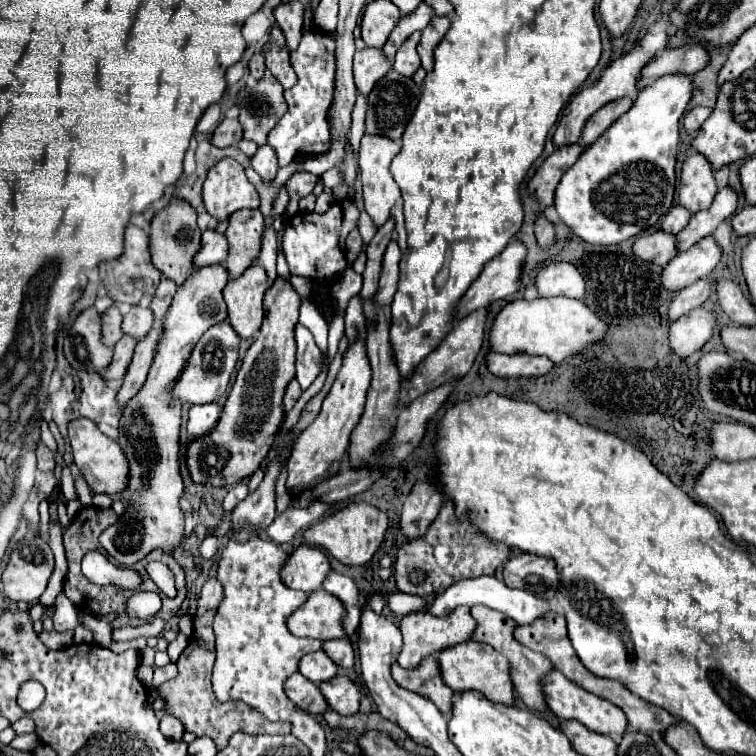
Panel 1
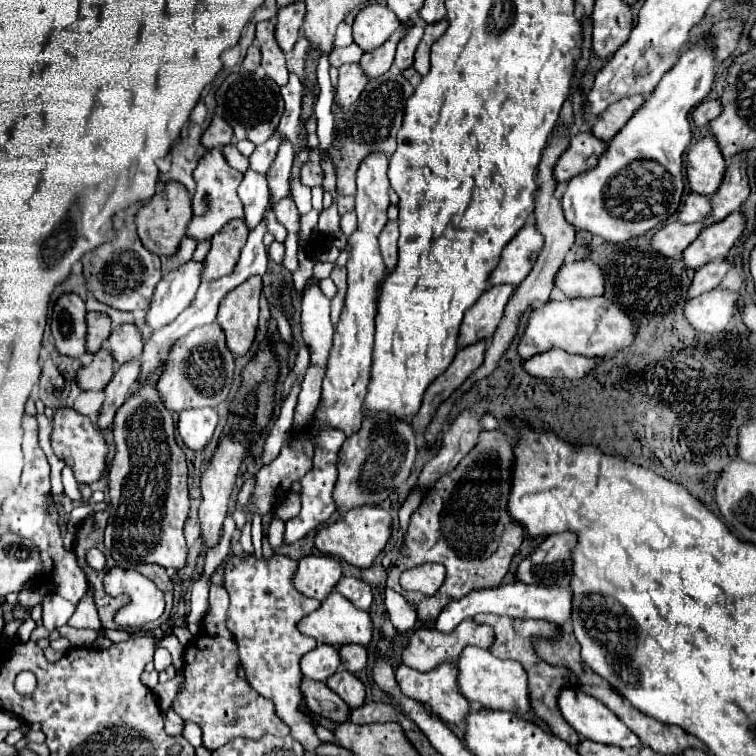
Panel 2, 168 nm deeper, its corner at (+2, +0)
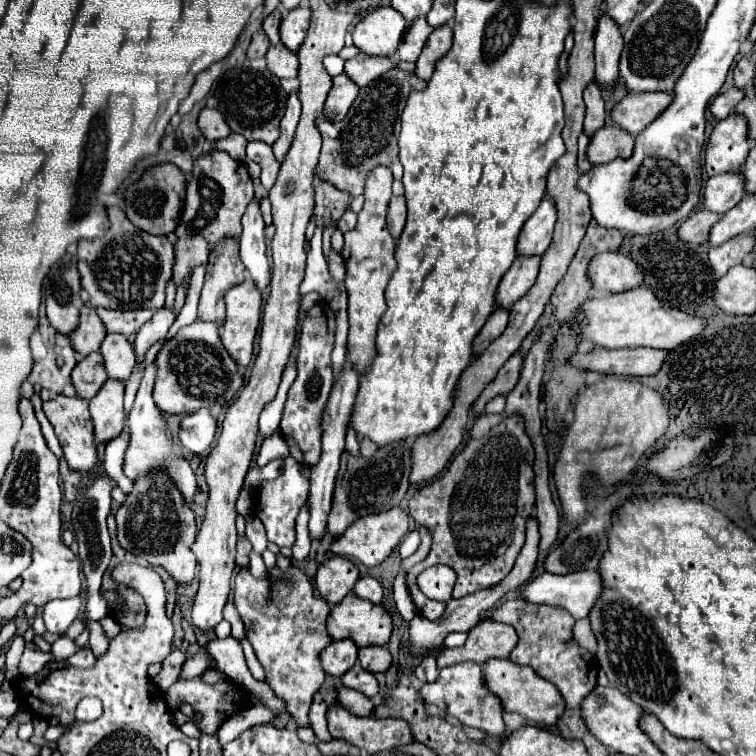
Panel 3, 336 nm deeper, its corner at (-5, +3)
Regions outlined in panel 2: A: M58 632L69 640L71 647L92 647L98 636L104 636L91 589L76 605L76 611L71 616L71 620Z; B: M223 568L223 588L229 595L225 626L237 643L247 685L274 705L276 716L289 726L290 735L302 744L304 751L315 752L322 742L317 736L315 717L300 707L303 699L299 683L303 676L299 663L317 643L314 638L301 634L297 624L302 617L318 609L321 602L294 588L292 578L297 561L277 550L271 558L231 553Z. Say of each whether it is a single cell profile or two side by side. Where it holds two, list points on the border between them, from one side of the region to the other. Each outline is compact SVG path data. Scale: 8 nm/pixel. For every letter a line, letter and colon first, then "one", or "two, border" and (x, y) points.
A: two, border (67, 625), (76, 628), (101, 629)
B: one

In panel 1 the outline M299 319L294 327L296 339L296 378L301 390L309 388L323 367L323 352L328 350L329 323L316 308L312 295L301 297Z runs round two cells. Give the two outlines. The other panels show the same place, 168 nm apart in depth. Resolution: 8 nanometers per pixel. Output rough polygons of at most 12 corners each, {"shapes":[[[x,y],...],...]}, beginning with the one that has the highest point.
{"shapes":[[[312,295],[301,297],[298,321],[320,351],[328,350],[329,323]],[[297,322],[296,378],[304,391],[320,374],[323,353]]]}

